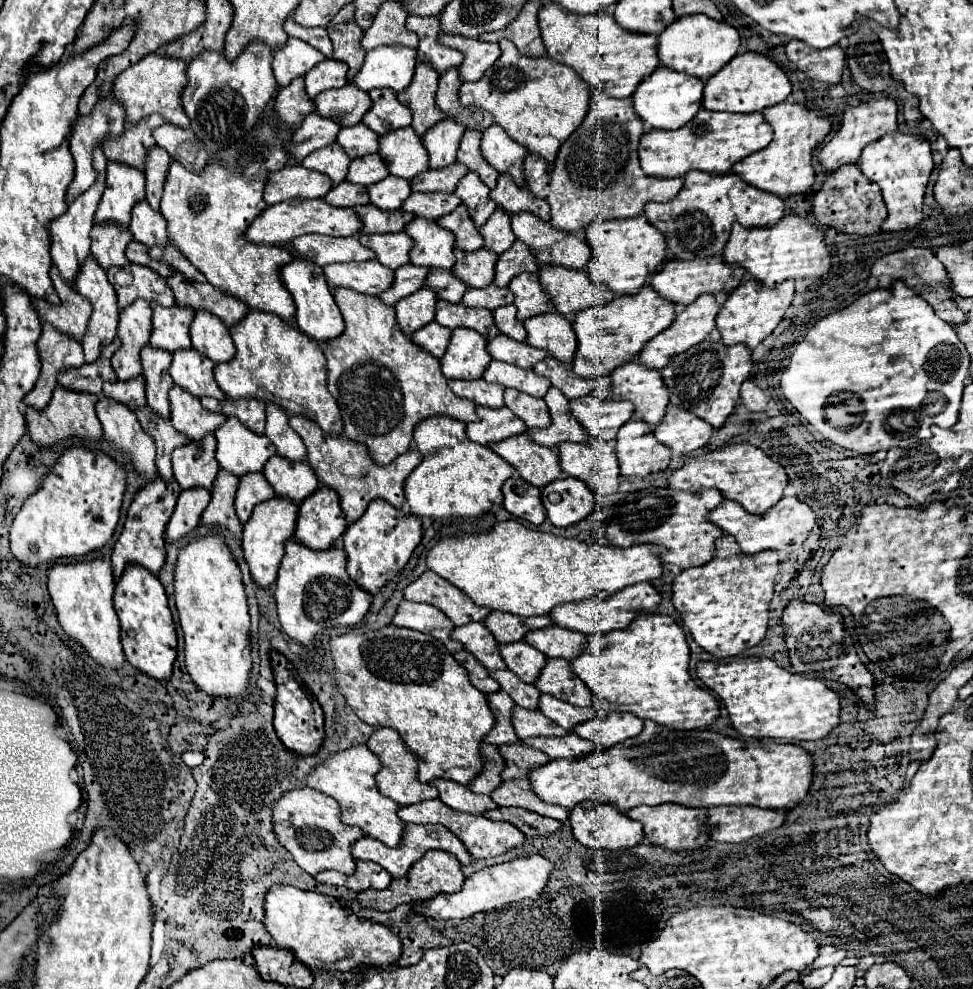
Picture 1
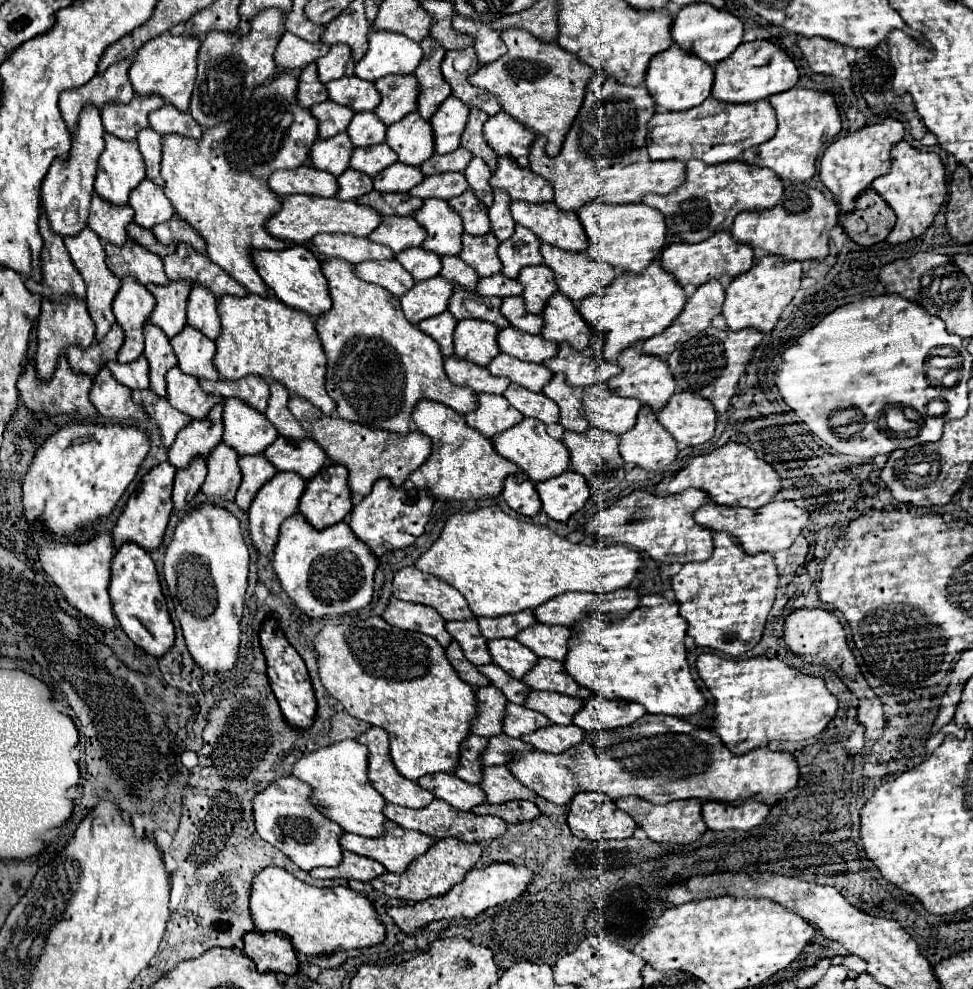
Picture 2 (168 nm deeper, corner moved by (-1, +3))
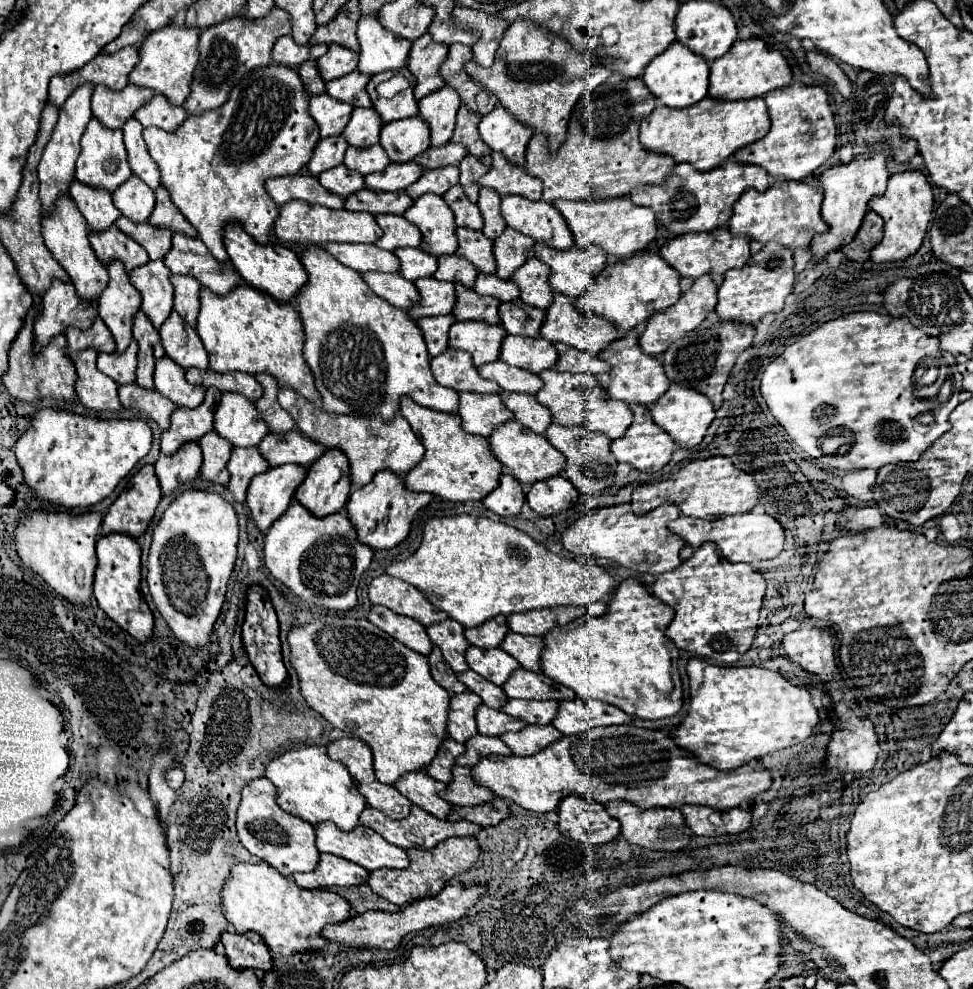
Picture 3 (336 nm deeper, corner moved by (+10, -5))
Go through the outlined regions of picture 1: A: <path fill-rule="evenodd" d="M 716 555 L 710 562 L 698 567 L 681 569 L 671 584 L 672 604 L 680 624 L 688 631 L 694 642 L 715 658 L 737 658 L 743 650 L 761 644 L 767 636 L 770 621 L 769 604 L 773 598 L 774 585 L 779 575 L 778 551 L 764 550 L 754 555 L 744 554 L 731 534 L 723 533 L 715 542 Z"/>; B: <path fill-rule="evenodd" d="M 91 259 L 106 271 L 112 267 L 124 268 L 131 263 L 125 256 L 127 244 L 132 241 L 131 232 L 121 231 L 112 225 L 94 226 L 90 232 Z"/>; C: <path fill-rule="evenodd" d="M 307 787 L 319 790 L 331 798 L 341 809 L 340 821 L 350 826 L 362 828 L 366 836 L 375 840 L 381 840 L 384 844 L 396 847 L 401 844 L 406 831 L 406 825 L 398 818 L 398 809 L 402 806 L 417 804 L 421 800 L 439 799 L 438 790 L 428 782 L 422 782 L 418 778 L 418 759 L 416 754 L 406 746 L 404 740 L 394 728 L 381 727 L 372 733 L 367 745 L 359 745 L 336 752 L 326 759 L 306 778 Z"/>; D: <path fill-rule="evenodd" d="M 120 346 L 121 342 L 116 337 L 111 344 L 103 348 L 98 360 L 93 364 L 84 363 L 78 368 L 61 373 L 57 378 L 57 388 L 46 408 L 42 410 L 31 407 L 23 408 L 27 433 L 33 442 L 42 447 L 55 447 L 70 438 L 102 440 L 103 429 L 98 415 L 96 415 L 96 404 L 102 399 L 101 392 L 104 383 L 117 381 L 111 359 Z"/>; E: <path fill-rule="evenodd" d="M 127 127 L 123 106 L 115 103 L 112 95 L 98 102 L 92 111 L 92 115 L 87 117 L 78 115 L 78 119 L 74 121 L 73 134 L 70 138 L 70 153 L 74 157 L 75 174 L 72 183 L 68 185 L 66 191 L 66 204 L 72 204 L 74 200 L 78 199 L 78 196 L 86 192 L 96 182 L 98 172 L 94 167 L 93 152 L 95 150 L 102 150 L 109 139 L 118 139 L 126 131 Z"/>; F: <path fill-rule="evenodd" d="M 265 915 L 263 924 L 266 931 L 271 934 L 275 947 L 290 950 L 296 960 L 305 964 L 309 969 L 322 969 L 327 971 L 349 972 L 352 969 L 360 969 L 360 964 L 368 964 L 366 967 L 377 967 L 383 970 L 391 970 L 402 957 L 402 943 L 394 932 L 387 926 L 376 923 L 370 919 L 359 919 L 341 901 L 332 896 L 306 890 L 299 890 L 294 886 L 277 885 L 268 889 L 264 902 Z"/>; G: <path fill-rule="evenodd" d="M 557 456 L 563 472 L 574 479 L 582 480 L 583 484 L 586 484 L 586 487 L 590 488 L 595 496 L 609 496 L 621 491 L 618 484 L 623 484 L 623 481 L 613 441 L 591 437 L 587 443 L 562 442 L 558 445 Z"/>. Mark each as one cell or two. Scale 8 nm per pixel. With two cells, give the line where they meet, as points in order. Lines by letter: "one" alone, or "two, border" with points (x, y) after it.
A: one
B: one
C: two, border (367, 744), (380, 762), (380, 769), (375, 774), (378, 789), (400, 806)
D: two, border (57, 387), (62, 386), (72, 391), (83, 391), (100, 395)
E: one
F: one
G: one

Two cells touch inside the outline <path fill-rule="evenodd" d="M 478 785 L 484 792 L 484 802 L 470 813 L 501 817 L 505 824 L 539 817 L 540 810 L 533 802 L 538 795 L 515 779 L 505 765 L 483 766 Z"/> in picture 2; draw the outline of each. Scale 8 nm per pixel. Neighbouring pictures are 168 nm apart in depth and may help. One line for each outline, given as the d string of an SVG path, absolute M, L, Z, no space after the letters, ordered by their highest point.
M505 765L482 767L479 787L484 792L484 802L499 804L511 800L529 800L533 802L538 796L513 777Z
M511 800L507 803L492 804L483 802L472 808L470 813L475 815L494 815L501 817L505 824L522 823L539 817L540 810L529 800Z

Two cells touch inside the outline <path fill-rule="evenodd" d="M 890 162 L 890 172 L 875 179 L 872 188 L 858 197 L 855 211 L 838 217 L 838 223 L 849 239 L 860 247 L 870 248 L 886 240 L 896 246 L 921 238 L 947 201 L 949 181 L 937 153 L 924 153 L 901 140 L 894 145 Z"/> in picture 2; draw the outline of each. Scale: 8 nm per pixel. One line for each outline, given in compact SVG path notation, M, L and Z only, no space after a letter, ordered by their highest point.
M904 140L894 145L890 162L890 172L875 179L872 188L896 215L895 226L886 237L890 245L896 246L926 234L940 213L941 205L947 201L949 181L946 180L944 163L937 153L924 153Z
M869 188L856 200L855 211L840 214L838 223L845 229L844 231L851 241L854 241L854 243L857 243L860 247L870 248L877 243L886 241L886 237L888 237L893 226L895 226L896 215L894 211L889 208L889 205L885 203L884 199L882 199L877 192L873 191L873 188Z

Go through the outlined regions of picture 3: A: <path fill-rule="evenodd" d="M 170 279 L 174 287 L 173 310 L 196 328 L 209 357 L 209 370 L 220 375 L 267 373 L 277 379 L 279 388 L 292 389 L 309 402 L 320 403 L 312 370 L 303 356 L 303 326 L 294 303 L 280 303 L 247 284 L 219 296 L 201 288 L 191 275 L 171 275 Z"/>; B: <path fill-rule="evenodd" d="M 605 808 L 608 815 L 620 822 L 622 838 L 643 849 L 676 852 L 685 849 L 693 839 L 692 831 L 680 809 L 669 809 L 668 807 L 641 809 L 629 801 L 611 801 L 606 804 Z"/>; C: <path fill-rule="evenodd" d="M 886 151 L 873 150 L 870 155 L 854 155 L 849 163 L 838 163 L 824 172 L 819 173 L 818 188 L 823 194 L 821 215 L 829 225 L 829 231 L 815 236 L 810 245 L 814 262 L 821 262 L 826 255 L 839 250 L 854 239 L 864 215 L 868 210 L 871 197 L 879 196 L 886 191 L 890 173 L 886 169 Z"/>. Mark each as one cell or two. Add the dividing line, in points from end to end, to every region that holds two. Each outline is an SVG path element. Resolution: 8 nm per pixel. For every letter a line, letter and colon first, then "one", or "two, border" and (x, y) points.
A: two, border (201, 288), (199, 291), (200, 304), (196, 317), (196, 327)
B: one
C: one

